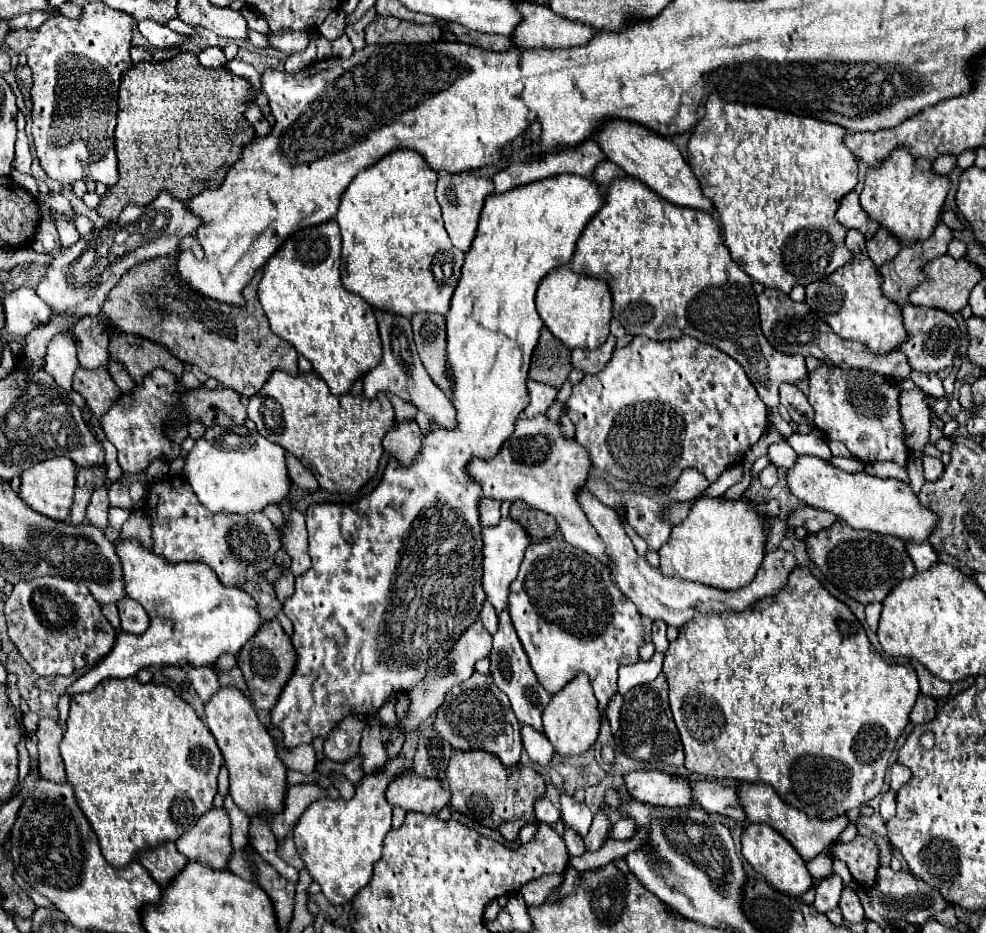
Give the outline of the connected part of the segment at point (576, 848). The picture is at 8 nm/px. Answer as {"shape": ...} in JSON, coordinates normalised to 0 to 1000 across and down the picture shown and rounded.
{"shape":[[[575,890],[575,892],[571,894],[571,900],[573,900],[573,905],[575,905],[575,911],[577,911],[577,917],[579,917],[579,920],[591,917],[591,915],[595,913],[591,900],[589,900],[581,890]]]}

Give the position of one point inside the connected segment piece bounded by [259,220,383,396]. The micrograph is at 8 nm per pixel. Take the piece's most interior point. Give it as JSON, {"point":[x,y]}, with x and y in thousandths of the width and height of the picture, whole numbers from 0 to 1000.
{"point":[305,313]}

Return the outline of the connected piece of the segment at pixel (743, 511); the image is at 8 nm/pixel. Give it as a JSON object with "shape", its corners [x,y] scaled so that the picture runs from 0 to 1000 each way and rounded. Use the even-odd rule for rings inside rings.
{"shape":[[[711,534],[701,544],[699,553],[683,564],[676,583],[668,587],[670,596],[670,615],[689,617],[693,622],[711,624],[731,632],[747,632],[758,628],[770,605],[776,589],[776,566],[778,557],[774,551],[756,540],[754,534],[737,538],[731,534]]]}

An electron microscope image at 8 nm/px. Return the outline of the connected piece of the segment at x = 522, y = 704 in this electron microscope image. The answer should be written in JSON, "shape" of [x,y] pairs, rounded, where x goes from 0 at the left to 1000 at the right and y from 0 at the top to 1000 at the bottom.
{"shape":[[[514,652],[506,658],[506,675],[500,682],[500,695],[498,695],[498,701],[496,701],[496,710],[498,710],[500,731],[518,750],[518,759],[520,759],[524,772],[528,776],[537,776],[537,778],[541,778],[545,782],[551,782],[551,778],[549,778],[549,763],[557,755],[559,744],[555,744],[551,740],[551,735],[547,733],[547,729],[543,727],[543,720],[539,718],[534,701],[528,695],[526,682],[522,680],[522,673],[520,673],[520,667],[516,662],[516,654]]]}

